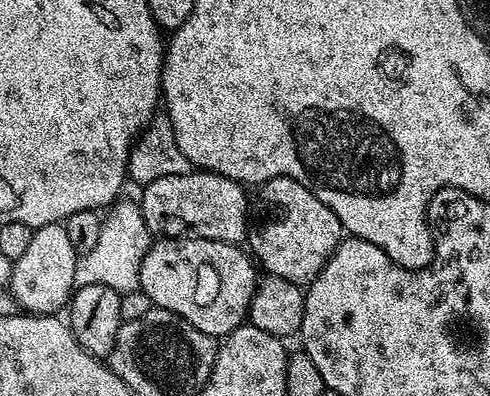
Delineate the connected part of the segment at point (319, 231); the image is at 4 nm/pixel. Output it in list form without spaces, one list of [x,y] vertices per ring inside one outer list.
[[[286,175],[268,179],[263,184],[263,191],[266,201],[274,203],[281,216],[263,224],[258,231],[257,228],[250,230],[247,236],[248,250],[262,268],[265,266],[268,274],[298,285],[312,283],[341,243],[343,228],[339,217],[335,217],[335,213],[331,213],[331,209],[327,209],[327,205],[323,205],[323,201],[319,201],[311,189],[299,185],[299,181]]]

